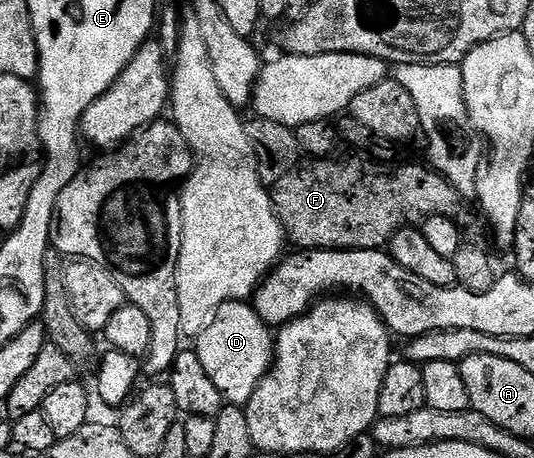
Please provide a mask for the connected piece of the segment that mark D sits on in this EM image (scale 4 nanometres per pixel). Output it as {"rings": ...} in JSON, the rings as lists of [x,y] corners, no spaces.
{"rings":[[[232,301],[218,307],[209,326],[196,338],[195,351],[208,377],[215,382],[222,402],[243,407],[273,367],[275,337],[249,301]]]}

